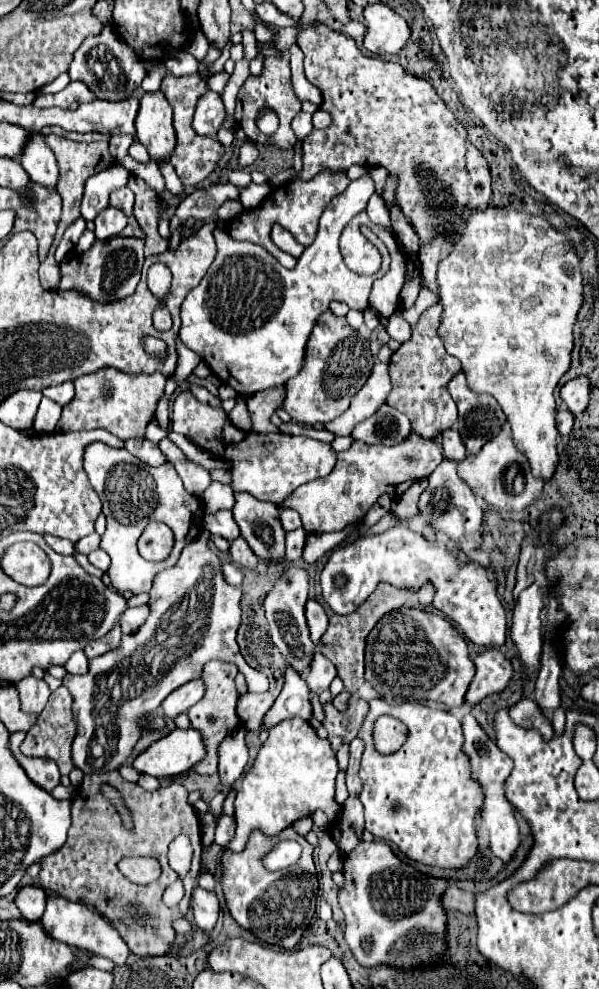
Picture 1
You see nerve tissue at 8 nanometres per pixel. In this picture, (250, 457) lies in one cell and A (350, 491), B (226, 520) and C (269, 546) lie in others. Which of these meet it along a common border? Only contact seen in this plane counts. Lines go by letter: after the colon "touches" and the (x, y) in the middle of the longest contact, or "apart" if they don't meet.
A: touches (310, 480)
B: apart
C: touches (258, 498)

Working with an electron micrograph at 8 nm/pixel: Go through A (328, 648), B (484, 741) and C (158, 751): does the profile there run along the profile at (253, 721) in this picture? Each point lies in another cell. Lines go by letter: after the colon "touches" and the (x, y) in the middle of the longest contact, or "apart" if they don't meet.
A: apart
B: apart
C: apart

